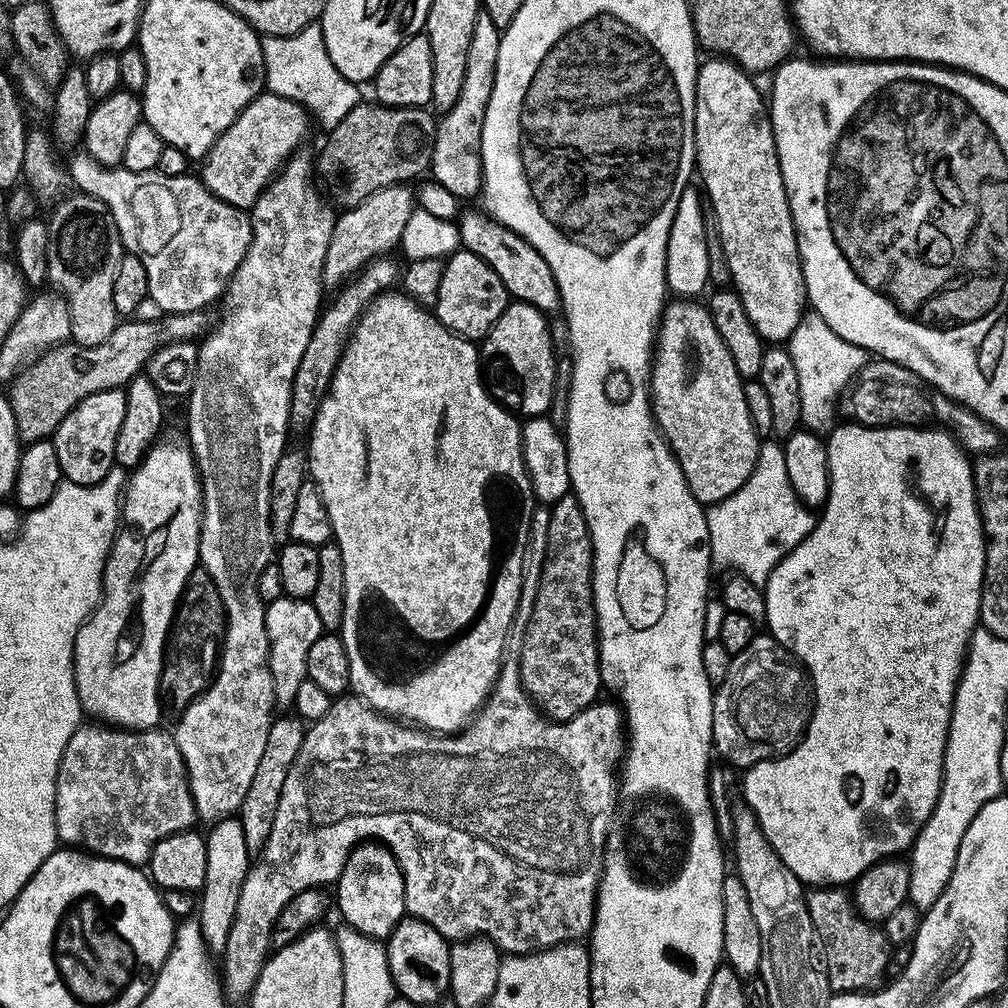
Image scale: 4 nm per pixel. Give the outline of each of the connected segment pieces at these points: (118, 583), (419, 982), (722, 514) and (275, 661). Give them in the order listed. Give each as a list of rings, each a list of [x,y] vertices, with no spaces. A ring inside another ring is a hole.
[[[187,443],[153,444],[151,450],[144,456],[144,461],[127,477],[126,487],[122,492],[122,511],[116,529],[116,536],[112,540],[112,549],[108,552],[108,561],[104,563],[104,582],[100,594],[100,603],[92,609],[83,626],[78,630],[74,642],[72,665],[74,666],[74,682],[78,690],[81,709],[88,712],[93,721],[103,722],[108,726],[115,726],[125,730],[152,730],[157,727],[162,709],[160,695],[160,672],[164,669],[164,649],[168,639],[168,630],[172,626],[172,617],[176,615],[176,606],[188,585],[190,574],[198,566],[200,558],[200,515],[202,514],[202,494],[200,493],[200,475],[196,473],[196,459],[192,456],[192,449]]]
[[[405,915],[386,938],[386,949],[393,986],[403,999],[424,1006],[436,1004],[449,995],[450,944],[438,930],[434,930],[434,926],[416,916]]]
[[[772,438],[765,439],[750,478],[730,498],[707,509],[713,565],[721,564],[728,568],[724,570],[750,578],[750,582],[761,586],[768,583],[774,566],[812,533],[817,522],[813,509],[807,508],[794,494],[790,474],[786,474],[783,447],[775,442]]]
[[[279,596],[264,609],[266,634],[270,642],[270,674],[274,682],[274,694],[277,705],[292,706],[298,686],[306,679],[306,654],[310,654],[310,646],[325,631],[318,618],[318,610],[314,610],[311,599],[295,600],[293,596]]]

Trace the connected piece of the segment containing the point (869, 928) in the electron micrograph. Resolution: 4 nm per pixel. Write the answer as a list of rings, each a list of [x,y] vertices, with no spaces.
[[[816,886],[807,893],[806,899],[822,949],[824,967],[828,970],[829,989],[833,993],[875,989],[885,979],[890,955],[890,945],[884,937],[883,927],[865,920],[843,887]]]

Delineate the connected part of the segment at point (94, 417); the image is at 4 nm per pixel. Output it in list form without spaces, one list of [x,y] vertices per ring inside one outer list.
[[[124,388],[102,390],[82,398],[62,419],[54,435],[58,450],[58,462],[62,466],[64,480],[69,484],[101,484],[106,474],[116,464],[114,442],[118,442],[118,430],[126,414]]]

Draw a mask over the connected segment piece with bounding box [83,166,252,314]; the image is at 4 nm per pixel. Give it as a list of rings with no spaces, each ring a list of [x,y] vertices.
[[[117,166],[116,180],[112,180],[108,188],[100,188],[100,184],[84,184],[84,189],[88,190],[83,195],[92,196],[109,206],[124,204],[124,224],[116,224],[116,235],[120,238],[123,251],[141,260],[146,270],[147,299],[156,302],[164,314],[198,312],[207,309],[207,304],[215,300],[217,303],[238,266],[246,258],[252,241],[249,213],[222,202],[222,198],[215,196],[195,175],[190,175],[167,176],[157,170],[134,173]]]

